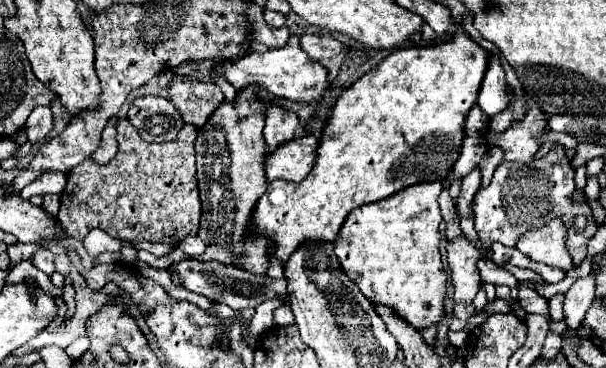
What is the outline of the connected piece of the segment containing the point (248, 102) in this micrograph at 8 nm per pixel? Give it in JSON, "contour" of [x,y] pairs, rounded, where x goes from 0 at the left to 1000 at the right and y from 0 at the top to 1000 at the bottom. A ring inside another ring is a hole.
{"contour":[[[406,236],[399,242],[386,280],[366,280],[343,334],[327,356],[323,378],[323,454],[327,454],[327,508],[330,508],[330,541],[333,541],[333,595],[330,595],[330,628],[327,644],[343,666],[340,688],[330,704],[340,709],[366,709],[373,720],[389,720],[406,736],[419,736],[426,747],[439,747],[442,736],[442,649],[432,649],[432,639],[419,639],[419,649],[406,649],[406,617],[413,617],[413,573],[419,573],[419,552],[439,524],[442,486],[436,470],[436,285],[432,269],[422,258],[426,236]]]}

